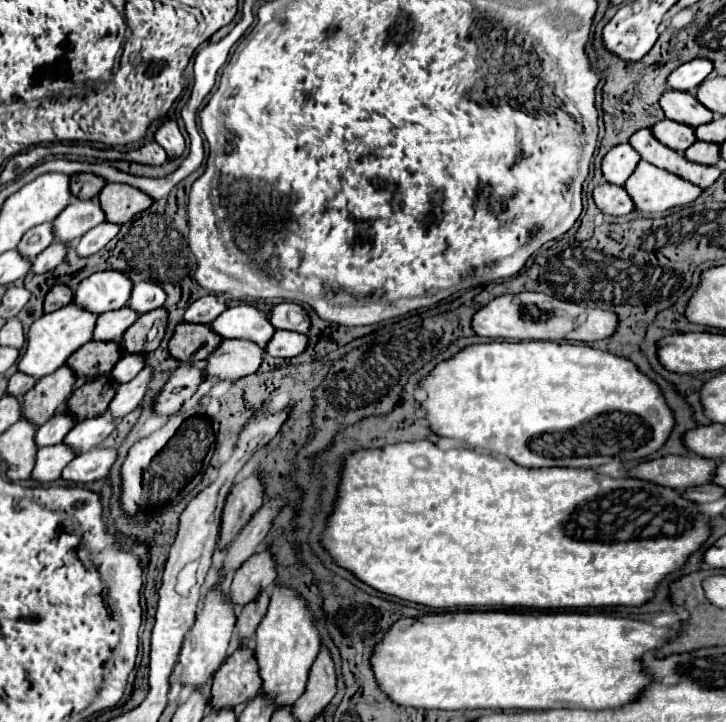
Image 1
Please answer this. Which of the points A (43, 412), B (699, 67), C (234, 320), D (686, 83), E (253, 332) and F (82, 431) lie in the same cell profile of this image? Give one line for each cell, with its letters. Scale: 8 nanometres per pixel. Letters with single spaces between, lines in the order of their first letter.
A
B D
C E
F

